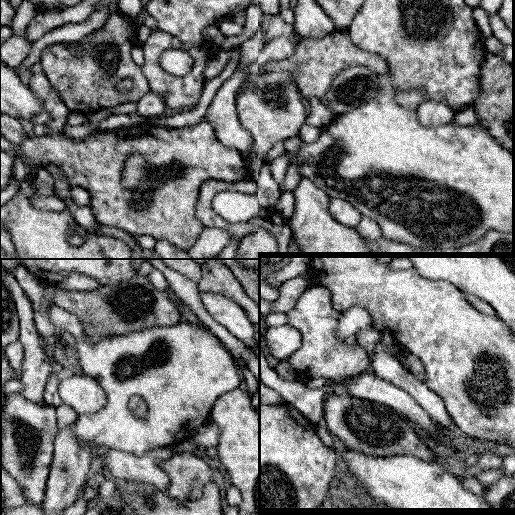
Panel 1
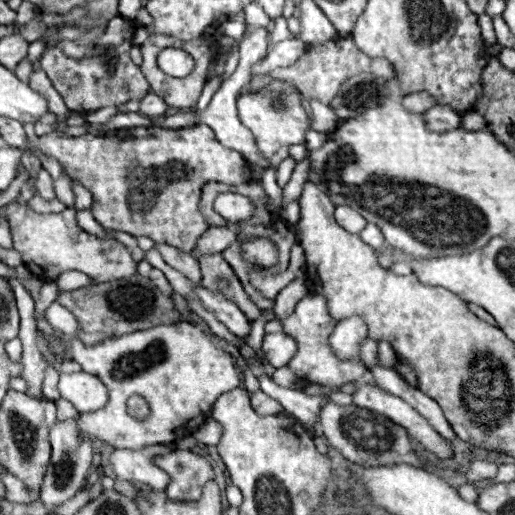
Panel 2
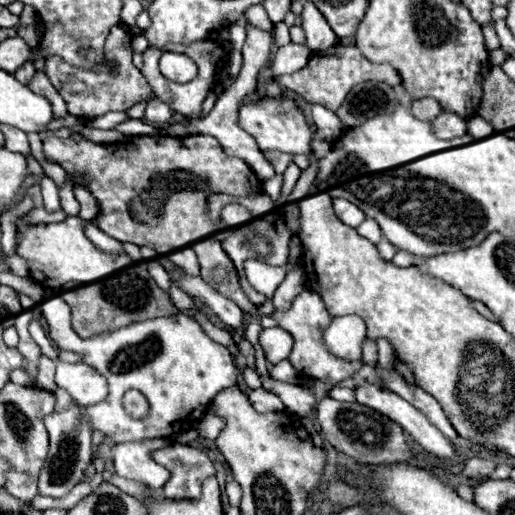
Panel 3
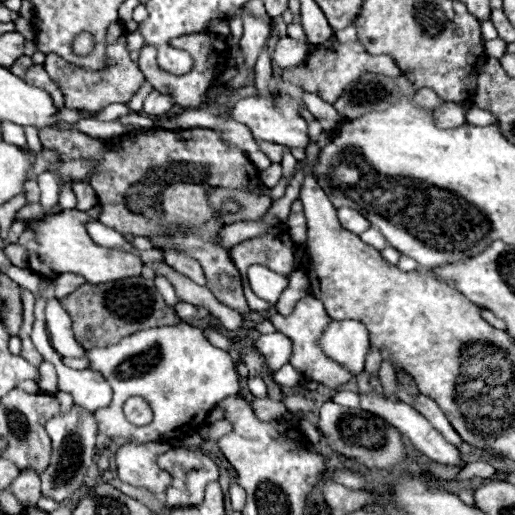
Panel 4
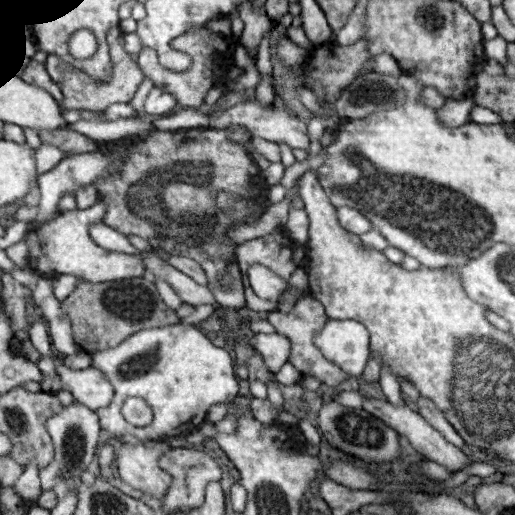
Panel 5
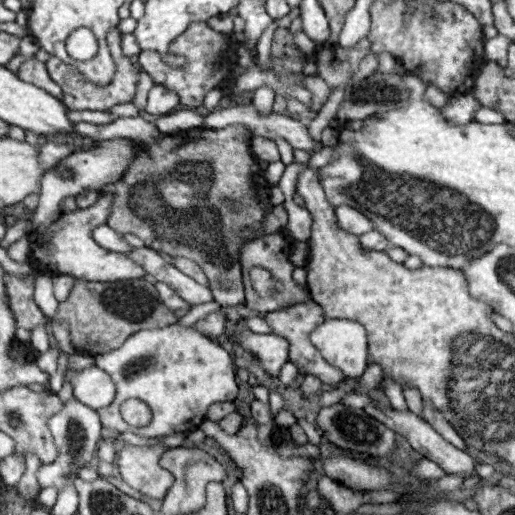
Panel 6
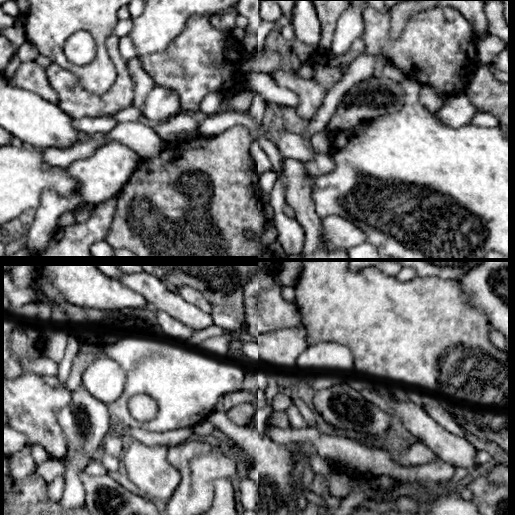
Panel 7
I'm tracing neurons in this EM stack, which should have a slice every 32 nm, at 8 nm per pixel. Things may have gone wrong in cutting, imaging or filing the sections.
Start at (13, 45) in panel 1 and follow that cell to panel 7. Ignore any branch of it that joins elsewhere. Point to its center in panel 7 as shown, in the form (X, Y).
(0, 50)

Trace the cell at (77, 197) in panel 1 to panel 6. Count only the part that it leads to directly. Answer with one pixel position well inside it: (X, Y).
(87, 199)

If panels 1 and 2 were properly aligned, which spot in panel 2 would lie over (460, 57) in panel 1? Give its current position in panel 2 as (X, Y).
(463, 63)

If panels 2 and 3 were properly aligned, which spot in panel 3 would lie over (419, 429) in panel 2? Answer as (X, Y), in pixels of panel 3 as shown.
(417, 425)

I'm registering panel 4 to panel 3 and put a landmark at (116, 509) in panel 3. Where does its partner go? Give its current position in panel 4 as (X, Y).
(118, 513)

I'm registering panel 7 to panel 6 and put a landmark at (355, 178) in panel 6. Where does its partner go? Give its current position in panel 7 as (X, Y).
(346, 187)

